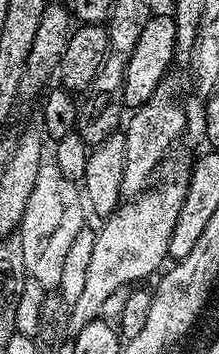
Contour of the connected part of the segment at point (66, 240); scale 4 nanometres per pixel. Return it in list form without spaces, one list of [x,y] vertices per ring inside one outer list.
[[[43,160],[16,236],[24,251],[27,278],[40,283],[46,291],[57,290],[64,258],[72,248],[72,239],[76,239],[84,227],[82,209],[84,210],[84,197],[79,186],[64,176],[53,160]]]

